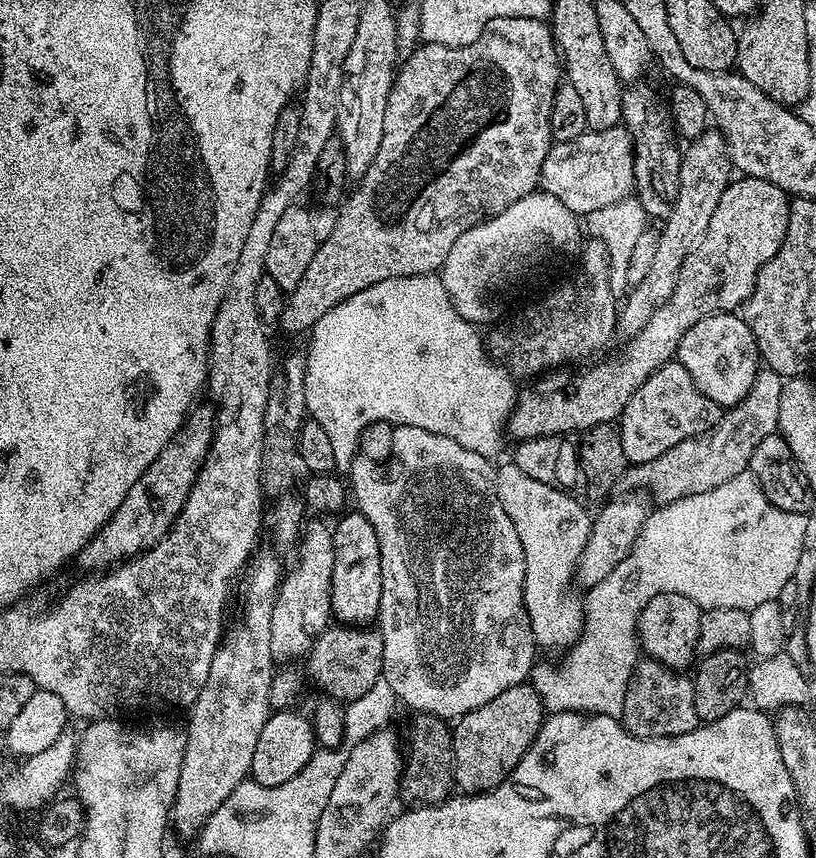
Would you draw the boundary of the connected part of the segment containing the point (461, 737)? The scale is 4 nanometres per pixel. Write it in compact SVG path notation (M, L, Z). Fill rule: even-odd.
M531 683L510 686L498 698L459 717L452 728L452 779L464 794L489 792L522 762L546 719L546 709Z

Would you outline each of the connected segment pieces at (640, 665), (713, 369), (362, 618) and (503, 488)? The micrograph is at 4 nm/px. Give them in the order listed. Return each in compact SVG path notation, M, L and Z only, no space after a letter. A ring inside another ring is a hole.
M637 660L626 686L624 709L618 719L627 732L638 738L690 734L690 730L699 728L702 723L694 706L693 677L675 668L668 668L657 660Z
M715 312L713 316L694 322L678 346L675 359L694 378L694 386L706 394L713 402L718 402L723 409L729 409L742 398L754 385L755 376L761 367L760 352L756 349L756 339L743 315L736 312Z
M359 510L350 512L341 515L332 528L334 538L332 615L345 626L368 626L380 615L382 554L378 534L374 534L374 526L370 526L368 519Z
M505 462L504 465L496 468L496 493L502 502L502 510L506 510L510 522L514 522L514 530L518 530L518 542L522 542L524 547L524 561L526 562L524 609L528 612L537 645L541 649L567 649L576 643L580 632L584 629L584 606L574 587L573 576L582 558L582 550L586 550L586 542L592 533L593 517L590 512L588 516L587 510L572 497L575 495L571 491L546 486L546 482L538 482L538 478L530 478L511 462Z

